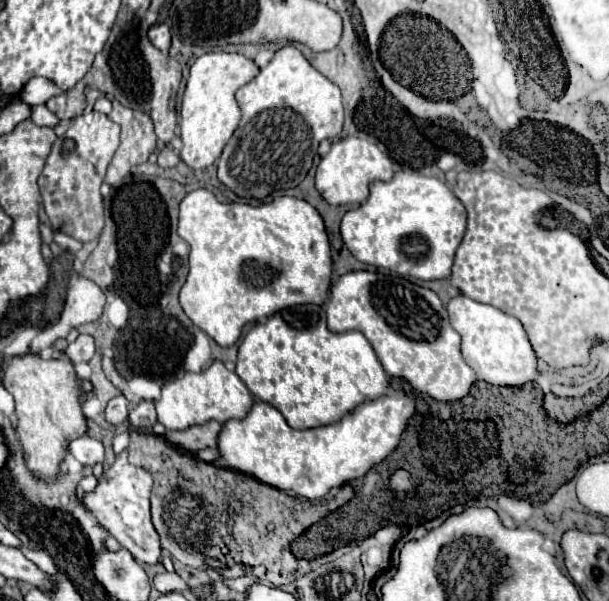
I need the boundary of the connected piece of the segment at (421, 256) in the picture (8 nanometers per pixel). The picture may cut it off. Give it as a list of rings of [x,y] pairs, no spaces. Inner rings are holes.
[[[397,172],[389,182],[371,182],[369,198],[359,208],[349,210],[341,220],[341,238],[351,254],[377,268],[389,268],[403,276],[415,276],[421,280],[449,278],[453,266],[453,254],[461,236],[465,236],[467,212],[461,200],[447,188],[445,182],[415,172]]]

